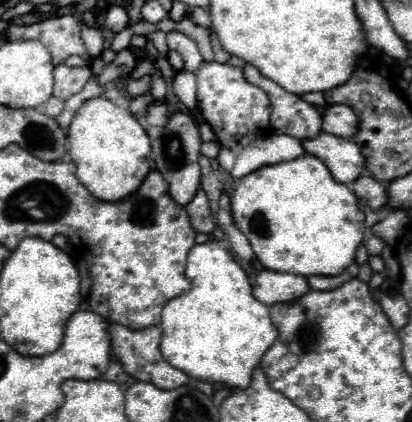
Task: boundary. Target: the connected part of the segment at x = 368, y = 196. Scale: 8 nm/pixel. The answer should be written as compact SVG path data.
M364 174L358 180L354 180L352 184L348 184L350 190L358 196L360 204L370 206L372 210L382 210L386 208L386 186L382 186L378 180L374 180L372 176Z

